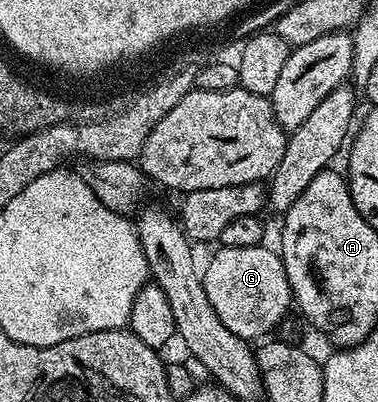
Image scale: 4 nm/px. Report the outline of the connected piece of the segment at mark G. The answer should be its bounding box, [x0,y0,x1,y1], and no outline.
[202,246,292,342]

